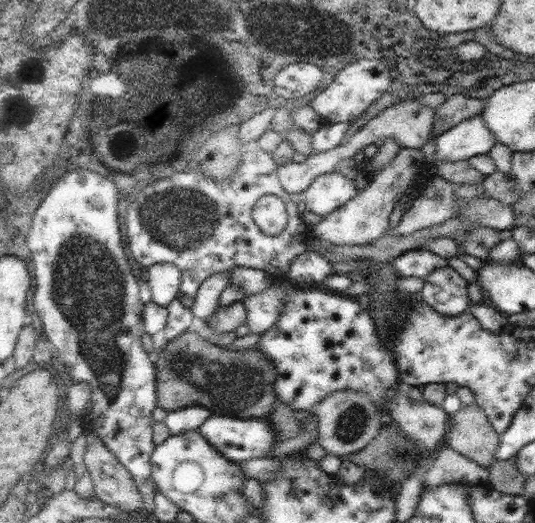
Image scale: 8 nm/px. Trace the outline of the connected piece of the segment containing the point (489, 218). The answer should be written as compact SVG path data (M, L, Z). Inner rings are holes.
M491 197L478 200L473 204L461 207L459 216L467 216L471 220L477 220L479 225L489 226L500 230L512 228L517 230L517 218L511 206L505 206Z

